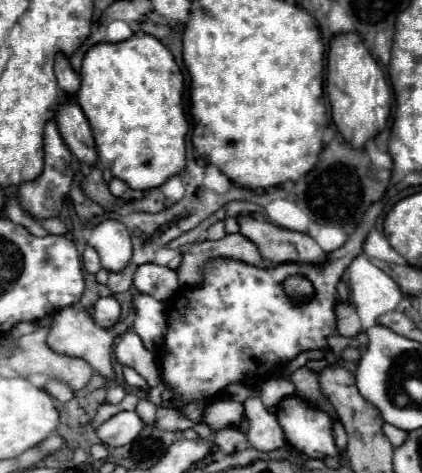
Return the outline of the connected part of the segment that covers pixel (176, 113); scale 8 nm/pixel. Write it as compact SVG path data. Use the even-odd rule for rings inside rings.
M135 33L121 43L93 45L85 53L79 76L81 87L77 91L77 103L89 119L97 145L99 165L109 169L115 179L121 179L131 189L139 191L155 189L185 169L185 135L189 129L183 103L185 79L171 51L157 37Z

